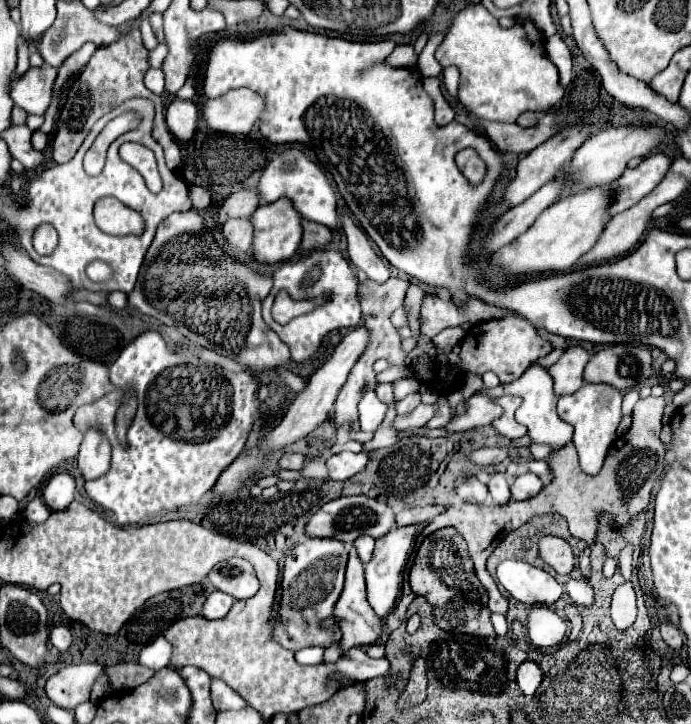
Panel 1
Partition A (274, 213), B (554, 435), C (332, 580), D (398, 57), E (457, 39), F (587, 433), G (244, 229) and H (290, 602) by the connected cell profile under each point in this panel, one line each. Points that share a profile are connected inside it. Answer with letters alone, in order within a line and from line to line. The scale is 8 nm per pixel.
A
B
C H
D
E
F
G

